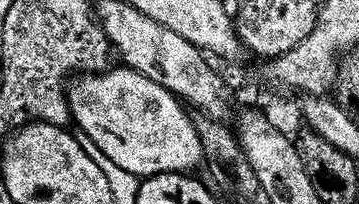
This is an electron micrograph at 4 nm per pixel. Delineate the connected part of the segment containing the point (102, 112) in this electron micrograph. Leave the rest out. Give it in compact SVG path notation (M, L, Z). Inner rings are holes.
M108 68L101 73L83 73L68 84L65 90L67 106L71 108L71 121L79 124L78 132L91 139L101 149L105 159L140 179L158 173L191 171L199 160L203 161L205 156L201 140L194 131L191 113L183 110L184 102L161 87L161 83L153 83L153 79L141 75L136 69L115 68Z

